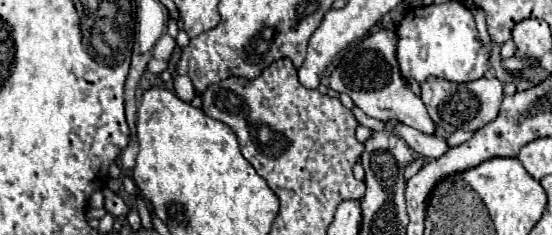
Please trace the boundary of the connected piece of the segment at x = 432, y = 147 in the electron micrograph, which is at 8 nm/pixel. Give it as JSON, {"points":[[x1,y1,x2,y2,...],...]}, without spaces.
{"points":[[396,124,396,130,398,134,404,138,404,142,418,154,418,156,424,156,424,158,432,158,432,160,438,160,440,156,444,156,448,150,450,150,450,144,446,142,446,138,442,136,428,136,420,130,414,130,410,126,404,126,404,124]]}

